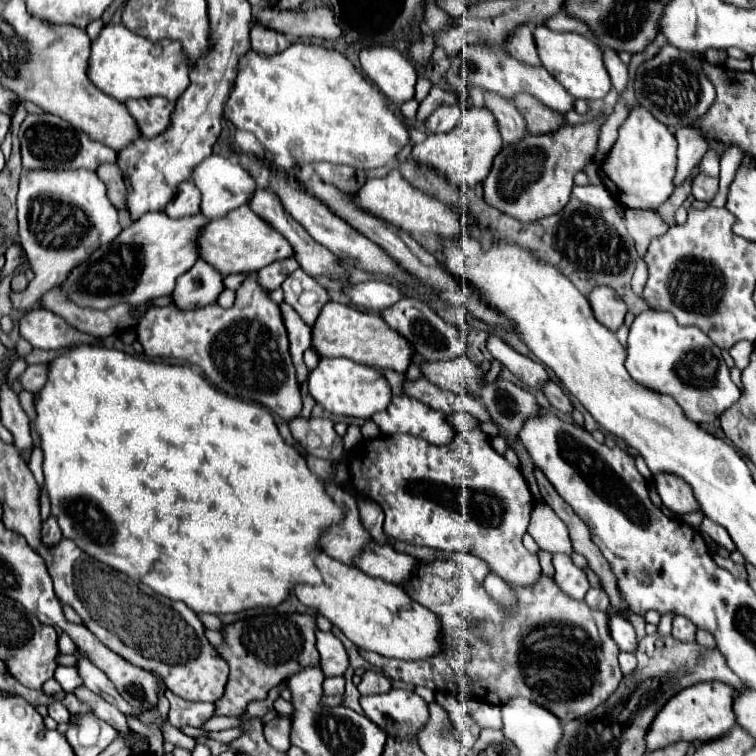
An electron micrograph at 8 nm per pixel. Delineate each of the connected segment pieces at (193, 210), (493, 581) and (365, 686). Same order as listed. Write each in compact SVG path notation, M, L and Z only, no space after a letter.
M184 181L178 187L176 197L166 205L164 213L168 213L170 217L188 217L188 215L196 215L200 213L200 191L192 181Z
M488 573L486 579L484 579L484 587L486 587L488 595L494 597L498 603L502 603L506 607L514 605L514 595L512 595L510 587L506 583L502 583L502 579L498 579L498 575Z
M366 671L360 685L358 685L358 691L362 695L372 695L372 693L386 693L392 689L392 681L380 673L380 671Z

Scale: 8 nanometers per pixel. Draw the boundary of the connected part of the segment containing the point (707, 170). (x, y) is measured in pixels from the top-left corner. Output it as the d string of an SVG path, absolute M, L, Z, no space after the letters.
M708 151L704 157L706 157L706 159L700 161L698 171L704 173L704 175L710 175L710 177L718 177L718 157L716 157L716 153L714 153L714 151L712 151L712 153Z

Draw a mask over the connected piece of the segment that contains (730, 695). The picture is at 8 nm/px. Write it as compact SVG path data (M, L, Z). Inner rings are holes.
M718 681L696 683L694 687L682 689L662 707L662 711L658 711L658 717L654 717L650 723L650 731L646 731L646 751L656 751L678 741L710 741L726 735L736 723L732 711L734 695L736 691L730 685Z

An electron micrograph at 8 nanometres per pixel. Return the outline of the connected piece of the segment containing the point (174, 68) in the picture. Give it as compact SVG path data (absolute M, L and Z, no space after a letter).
M104 25L100 37L92 41L88 77L100 91L104 91L120 103L124 103L126 99L156 95L176 101L190 85L188 73L190 65L178 41L150 41L128 31L124 25Z

